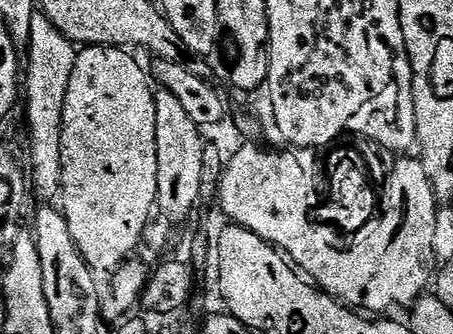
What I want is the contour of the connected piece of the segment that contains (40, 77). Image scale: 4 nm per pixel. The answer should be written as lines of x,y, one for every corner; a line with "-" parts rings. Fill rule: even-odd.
34,22
30,26
29,37
27,39
27,46
29,46
29,73
27,71
23,76
23,100
25,96
25,116
29,119
29,160
33,163
33,180
31,176
31,184
37,187
37,192
42,196
42,201
53,202
58,199
61,190
61,123
63,122
63,106
67,98
67,86
71,82
71,70
75,66
75,58
78,54
78,49
75,47
74,41
60,32
56,26
48,22

